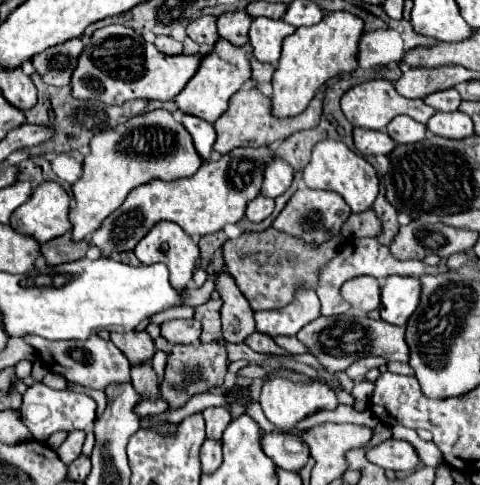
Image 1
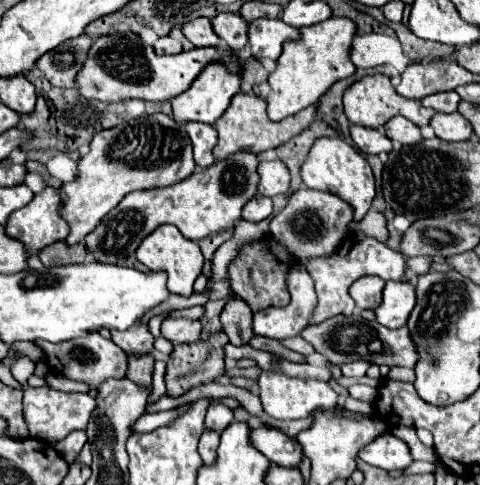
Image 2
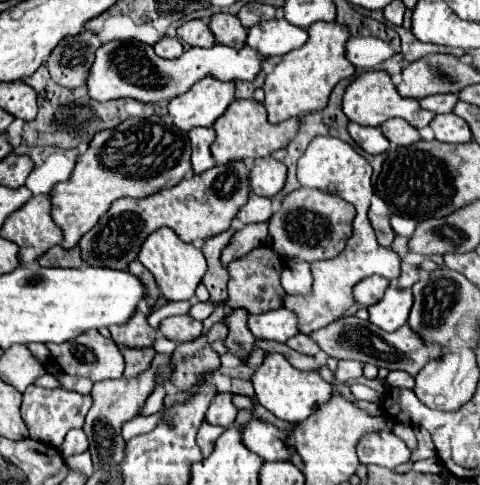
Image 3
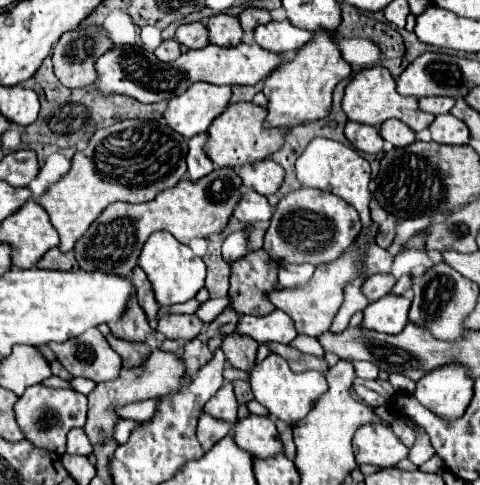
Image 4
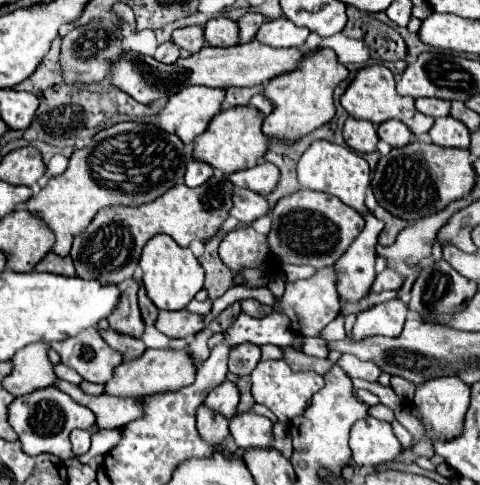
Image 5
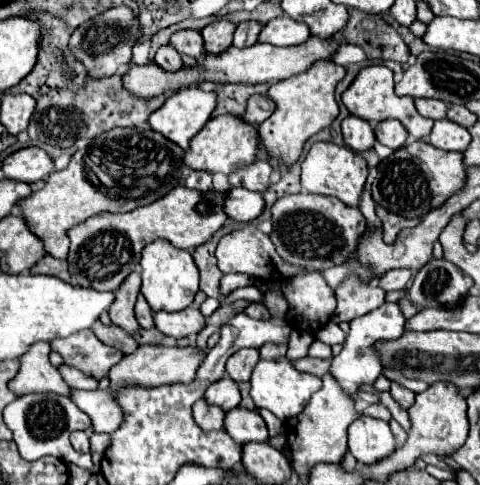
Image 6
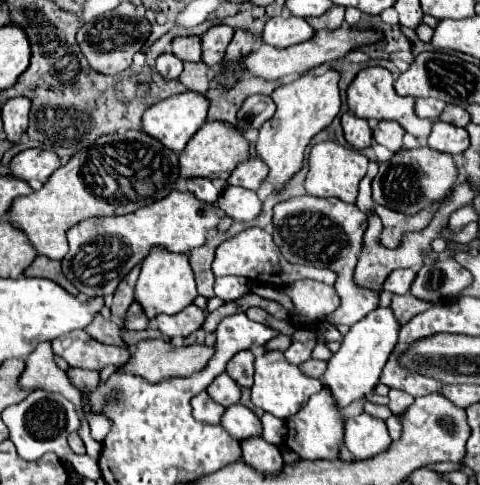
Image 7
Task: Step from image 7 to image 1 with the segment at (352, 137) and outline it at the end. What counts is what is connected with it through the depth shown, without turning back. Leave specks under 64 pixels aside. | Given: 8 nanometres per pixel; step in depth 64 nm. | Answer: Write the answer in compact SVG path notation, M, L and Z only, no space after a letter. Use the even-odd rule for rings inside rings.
M354 128L354 144L362 156L380 156L394 150L394 140L384 130Z

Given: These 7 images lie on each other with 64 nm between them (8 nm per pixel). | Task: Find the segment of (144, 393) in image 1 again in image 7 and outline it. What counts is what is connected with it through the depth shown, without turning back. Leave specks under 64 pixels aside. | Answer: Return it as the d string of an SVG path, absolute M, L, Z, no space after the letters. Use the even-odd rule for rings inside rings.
M96 314L96 320L86 328L86 332L104 344L116 344L116 346L128 346L122 338L122 326L114 320L104 320L100 314Z

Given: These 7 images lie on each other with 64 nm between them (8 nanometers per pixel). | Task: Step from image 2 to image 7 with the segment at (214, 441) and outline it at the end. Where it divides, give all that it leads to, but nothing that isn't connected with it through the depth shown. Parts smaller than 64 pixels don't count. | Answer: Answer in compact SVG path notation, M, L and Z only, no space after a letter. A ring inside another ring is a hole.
M200 392L200 396L192 398L192 416L198 422L204 424L220 424L220 418L224 414L224 406L216 404L214 400L208 400L206 392Z

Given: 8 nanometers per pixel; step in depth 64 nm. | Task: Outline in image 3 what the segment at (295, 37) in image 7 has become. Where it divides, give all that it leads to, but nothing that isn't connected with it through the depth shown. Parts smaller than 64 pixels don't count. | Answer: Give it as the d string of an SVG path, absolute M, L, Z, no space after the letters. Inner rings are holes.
M286 20L258 22L248 28L248 46L262 56L282 56L306 42L306 32Z

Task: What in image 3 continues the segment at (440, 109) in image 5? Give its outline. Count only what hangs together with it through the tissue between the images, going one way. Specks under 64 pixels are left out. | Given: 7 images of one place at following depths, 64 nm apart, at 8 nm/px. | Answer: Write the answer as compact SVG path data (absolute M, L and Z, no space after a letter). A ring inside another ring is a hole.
M434 94L434 96L428 96L428 98L422 98L420 100L420 106L426 108L426 110L432 110L432 112L452 112L452 108L456 106L458 102L458 96L456 94Z

